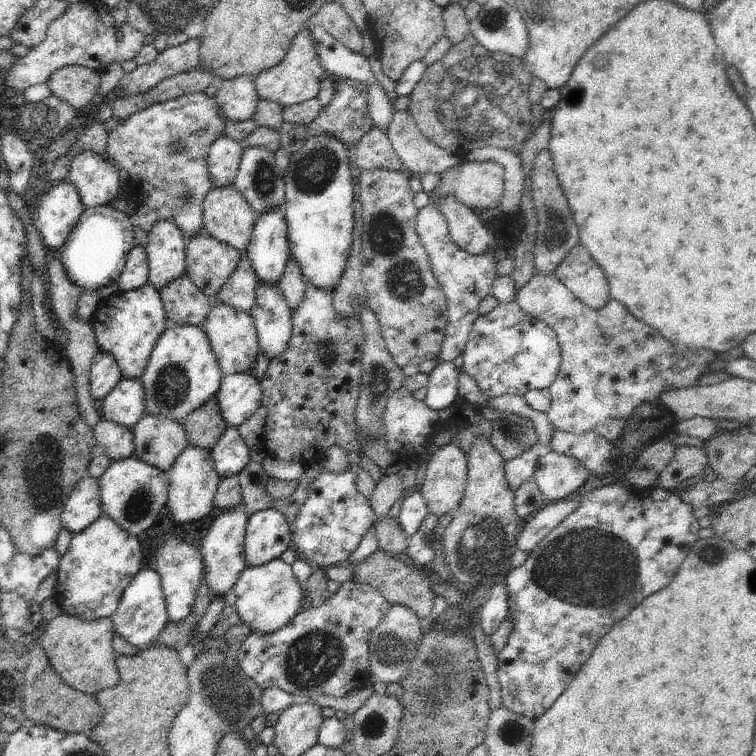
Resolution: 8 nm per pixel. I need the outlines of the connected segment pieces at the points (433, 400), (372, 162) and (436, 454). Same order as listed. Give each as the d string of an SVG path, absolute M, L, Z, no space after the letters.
M439 361L438 366L430 373L424 402L432 410L446 409L450 404L454 404L460 397L458 378L460 378L460 373L453 361Z
M376 125L370 128L368 134L362 136L352 154L356 171L376 170L376 168L405 171L404 164L400 162L387 132Z
M453 440L430 454L424 480L418 488L426 499L427 514L434 514L440 520L442 516L455 512L466 488L468 460L469 456L466 456L458 443Z

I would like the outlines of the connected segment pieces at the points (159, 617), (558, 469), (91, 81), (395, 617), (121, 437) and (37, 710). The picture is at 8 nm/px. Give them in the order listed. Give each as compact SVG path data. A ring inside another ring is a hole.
M148 569L139 570L132 582L126 586L116 612L111 614L114 634L122 636L131 649L147 647L153 644L158 635L166 628L168 613L166 599L162 592L161 576L158 572Z
M543 450L543 453L538 457L533 479L546 500L555 503L569 499L572 493L585 485L588 480L590 481L590 475L589 470L576 458L550 450Z
M63 66L48 78L46 84L52 95L78 110L99 98L101 74L100 70L83 66Z
M390 604L390 606L388 614L382 618L382 622L374 628L374 632L370 635L368 678L372 685L376 682L382 682L386 686L391 683L401 684L410 672L414 656L422 644L423 634L420 626L422 619L416 616L412 608L406 608L400 604Z
M97 419L92 429L95 440L94 455L106 454L111 462L133 455L133 429L103 419Z
M39 641L32 646L32 660L24 675L24 707L21 711L24 714L21 718L24 722L43 724L64 732L88 734L104 718L102 706L95 695L80 692L68 684L64 684L62 678L52 668L45 650L40 648Z

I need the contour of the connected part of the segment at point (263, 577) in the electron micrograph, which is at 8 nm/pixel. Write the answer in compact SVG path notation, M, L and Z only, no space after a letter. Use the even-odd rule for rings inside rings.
M281 558L264 566L247 566L226 596L226 600L236 607L241 623L246 624L250 632L267 634L268 637L284 628L305 607L307 599L305 586L296 580L291 565Z

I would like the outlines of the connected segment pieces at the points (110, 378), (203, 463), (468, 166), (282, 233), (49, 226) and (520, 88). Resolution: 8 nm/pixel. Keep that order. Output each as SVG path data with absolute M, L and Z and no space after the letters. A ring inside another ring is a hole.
M98 351L92 359L90 369L90 396L92 400L104 400L112 392L112 389L122 374L118 370L118 363L112 354Z
M187 446L172 465L168 477L170 486L168 486L166 506L169 508L175 526L180 527L202 520L214 509L214 497L221 478L215 469L211 452L202 450L202 448Z
M463 160L452 166L450 170L440 176L440 184L429 194L429 204L434 208L440 208L440 202L446 196L454 196L458 202L468 206L474 214L484 209L489 210L499 207L504 192L504 166L491 162L464 162Z
M284 205L264 212L255 221L246 256L252 262L258 282L280 284L286 264L291 259Z
M68 180L60 181L56 187L50 188L48 192L42 195L33 223L36 230L40 232L41 240L50 256L55 256L64 246L70 232L76 228L84 209L78 188Z
M469 34L462 42L452 45L443 58L426 68L422 79L409 94L408 112L416 119L420 132L430 142L461 159L470 150L483 147L520 149L521 144L534 134L535 129L529 103L529 88L534 77L530 67L531 64L522 58L489 51Z

